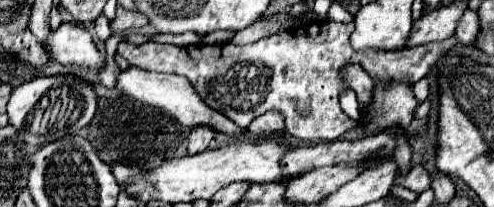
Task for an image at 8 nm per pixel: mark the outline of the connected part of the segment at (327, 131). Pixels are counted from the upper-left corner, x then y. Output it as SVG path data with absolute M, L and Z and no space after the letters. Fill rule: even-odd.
M312 21L308 25L300 25L296 29L280 31L270 37L262 37L256 43L236 47L232 43L226 45L158 45L158 43L120 43L118 53L140 69L148 71L168 71L176 75L184 75L192 81L200 97L216 111L224 113L238 127L246 129L248 123L266 113L280 111L284 115L286 131L300 141L332 141L348 129L356 127L354 121L344 113L338 101L342 79L338 71L344 63L360 63L372 77L376 79L412 79L416 83L422 79L440 57L450 53L458 39L450 37L444 41L434 41L418 47L410 47L404 51L354 51L350 44L350 35L354 31L354 23L334 23Z

